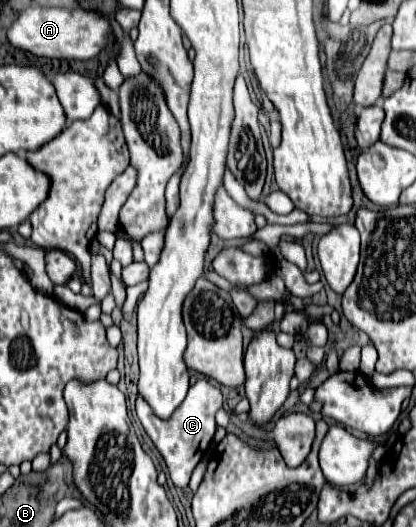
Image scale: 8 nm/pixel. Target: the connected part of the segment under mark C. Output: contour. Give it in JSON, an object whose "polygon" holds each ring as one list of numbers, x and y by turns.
{"polygon":[[199,379,189,389,187,399,183,401,183,405,167,421,153,415,151,407,141,397,137,399,137,417,143,423,143,429,147,431,147,435,155,443,155,447,159,449,159,453,163,455,175,487,185,489,189,485,193,469,203,459,203,451,209,447,209,443,211,443,213,435,215,435,215,429,217,429,215,413,221,409,221,403,223,403,223,397,221,397,219,387,213,385,207,379]]}

